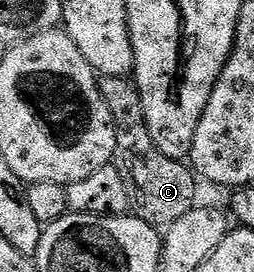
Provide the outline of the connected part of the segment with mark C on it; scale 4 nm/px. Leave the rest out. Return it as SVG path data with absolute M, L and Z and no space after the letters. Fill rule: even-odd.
M129 75L101 77L97 86L107 107L113 110L117 146L112 164L117 166L123 184L127 187L130 210L154 227L168 227L175 223L175 219L183 219L183 215L195 207L196 201L193 200L197 197L198 178L184 160L163 155L155 139L151 139L136 80Z

